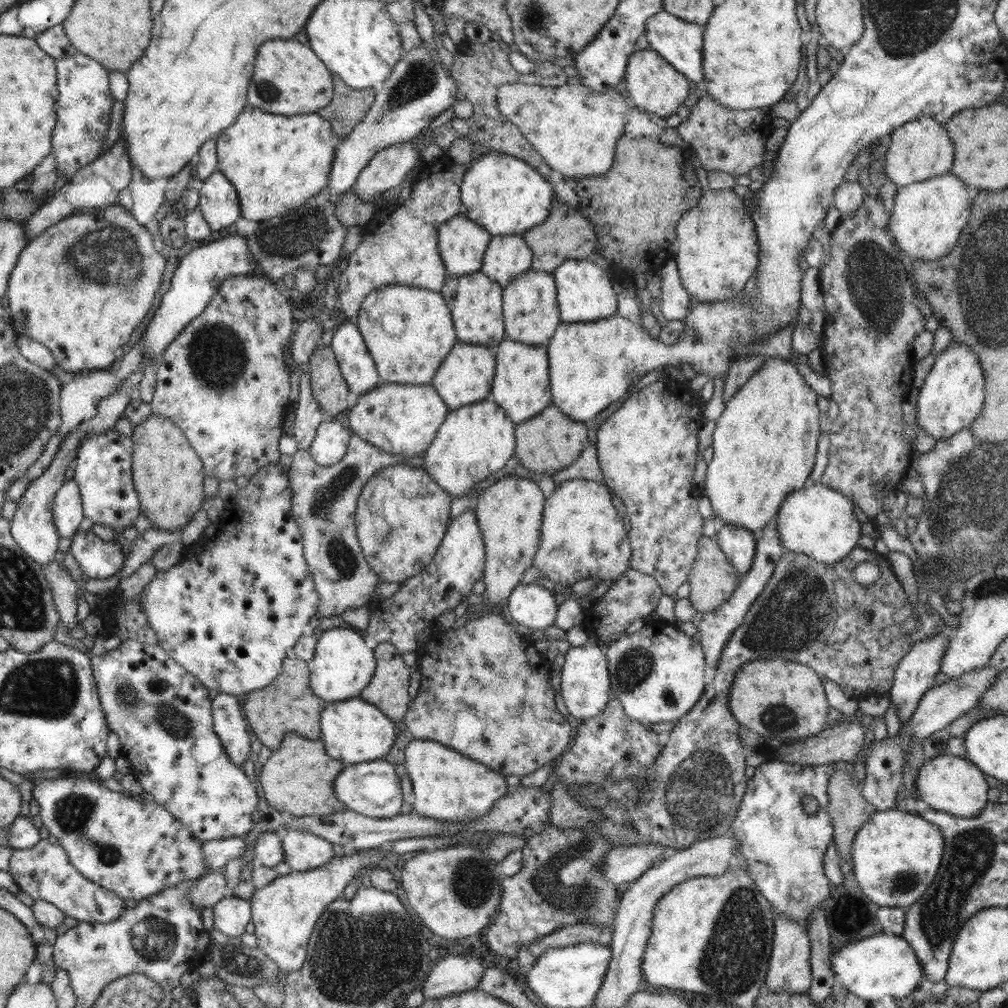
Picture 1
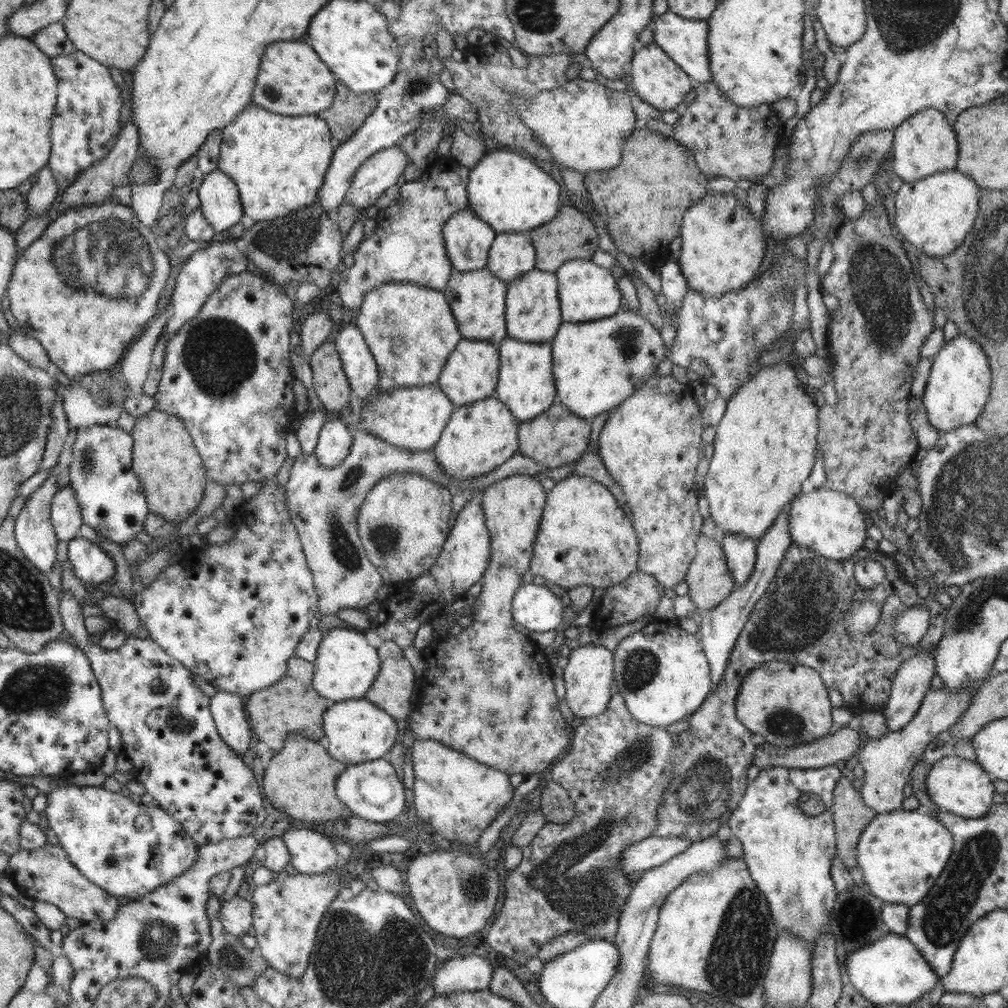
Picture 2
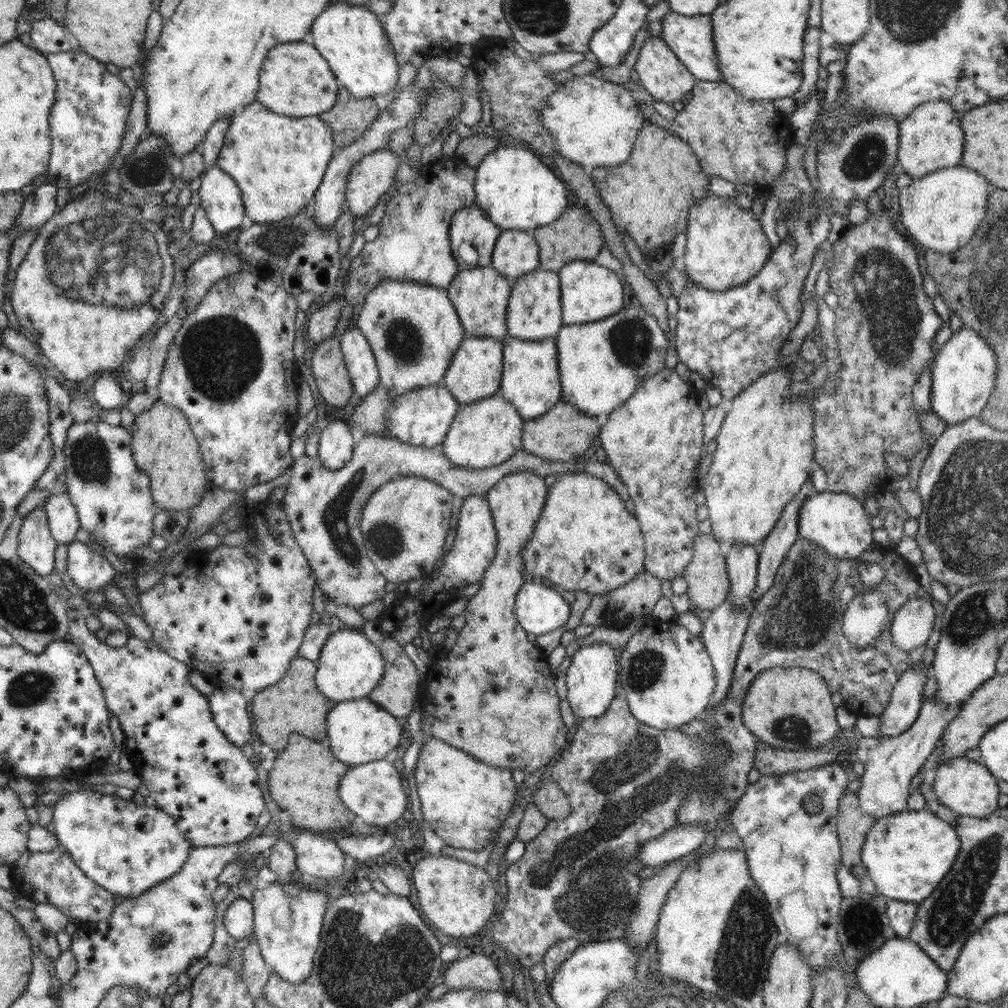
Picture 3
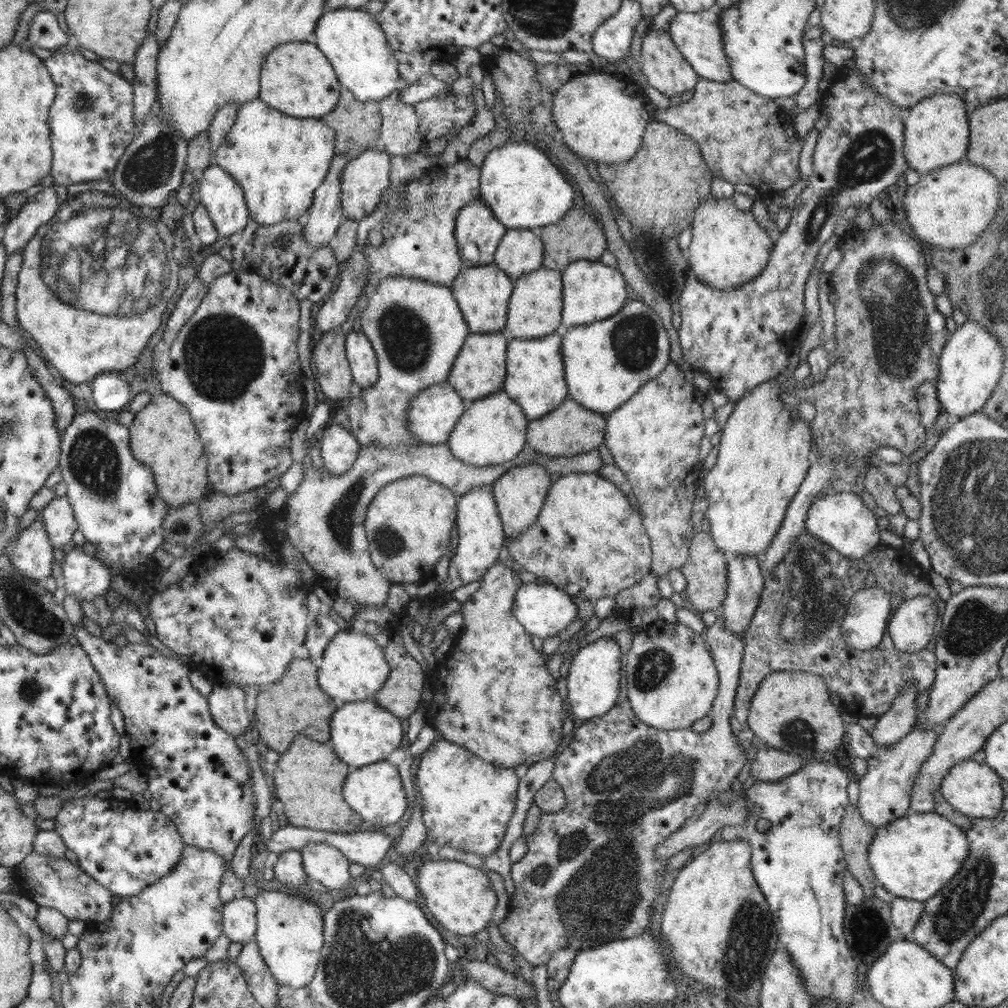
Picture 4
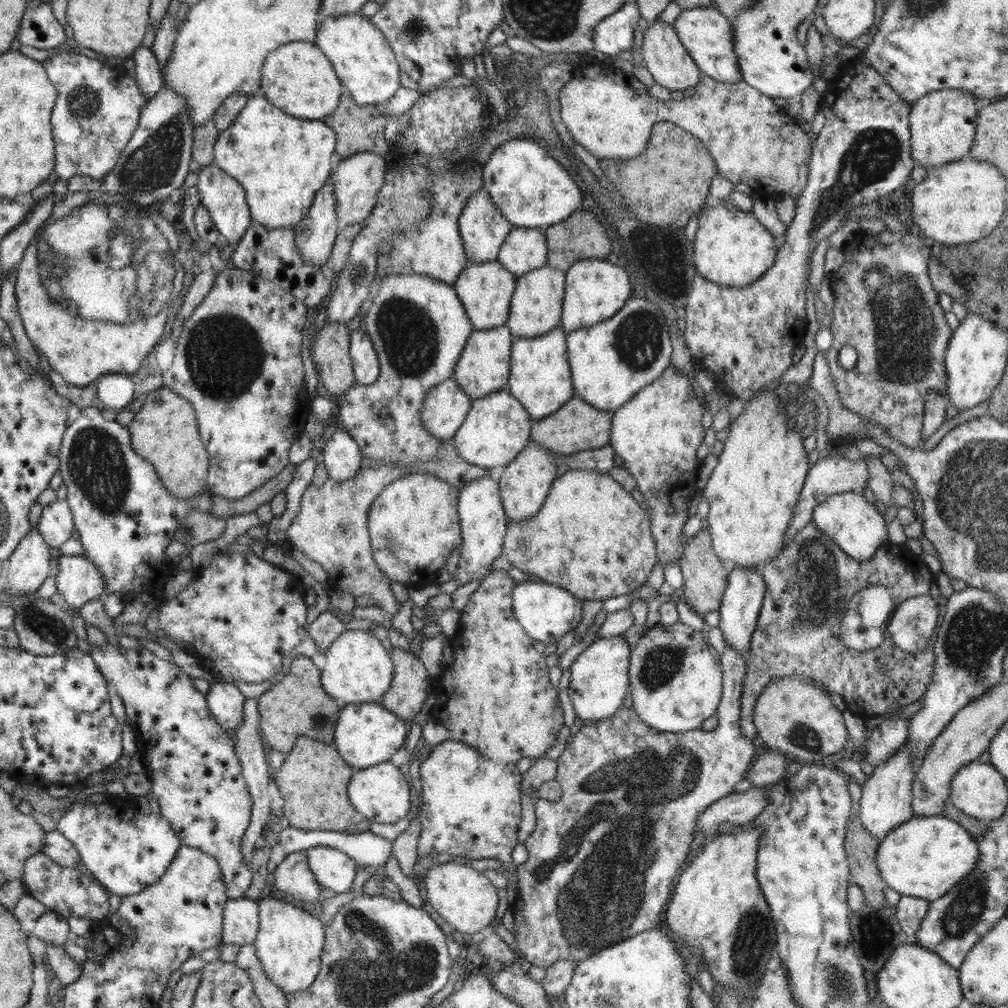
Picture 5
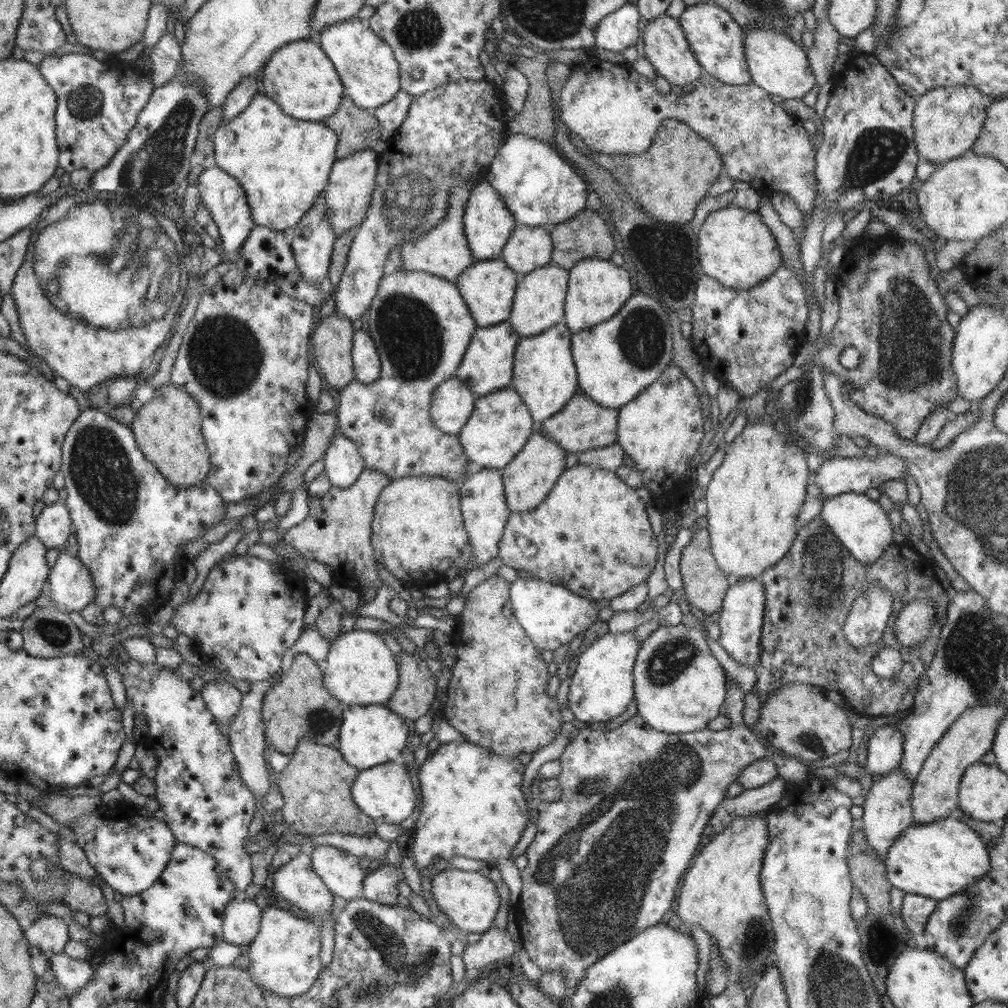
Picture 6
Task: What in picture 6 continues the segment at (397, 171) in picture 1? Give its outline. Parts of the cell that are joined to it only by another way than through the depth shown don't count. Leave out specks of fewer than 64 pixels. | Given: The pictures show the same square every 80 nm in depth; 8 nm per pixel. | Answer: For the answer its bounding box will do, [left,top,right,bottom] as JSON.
[322,150,379,238]

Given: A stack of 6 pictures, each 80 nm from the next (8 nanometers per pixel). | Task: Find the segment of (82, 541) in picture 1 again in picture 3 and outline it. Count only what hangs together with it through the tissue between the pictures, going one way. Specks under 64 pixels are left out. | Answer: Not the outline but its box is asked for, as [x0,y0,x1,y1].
[66,541,116,596]

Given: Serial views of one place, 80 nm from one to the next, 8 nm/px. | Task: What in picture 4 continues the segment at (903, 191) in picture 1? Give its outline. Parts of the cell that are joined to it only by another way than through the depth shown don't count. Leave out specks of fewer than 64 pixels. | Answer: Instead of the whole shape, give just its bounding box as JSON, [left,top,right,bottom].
[903,161,1001,249]

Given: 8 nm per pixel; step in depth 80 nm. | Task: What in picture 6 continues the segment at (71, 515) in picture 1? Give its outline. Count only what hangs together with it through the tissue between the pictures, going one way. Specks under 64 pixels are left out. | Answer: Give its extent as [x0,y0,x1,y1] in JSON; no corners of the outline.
[35,503,73,548]

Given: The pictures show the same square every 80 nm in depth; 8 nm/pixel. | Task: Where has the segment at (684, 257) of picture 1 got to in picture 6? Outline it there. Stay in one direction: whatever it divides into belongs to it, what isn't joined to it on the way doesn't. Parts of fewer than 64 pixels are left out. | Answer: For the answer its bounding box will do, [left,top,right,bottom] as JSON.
[697,206,781,289]

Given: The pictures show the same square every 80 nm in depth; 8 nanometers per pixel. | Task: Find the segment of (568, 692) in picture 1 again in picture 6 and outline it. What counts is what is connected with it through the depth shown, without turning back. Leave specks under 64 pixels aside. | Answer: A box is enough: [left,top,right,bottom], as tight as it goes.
[568,632,642,724]

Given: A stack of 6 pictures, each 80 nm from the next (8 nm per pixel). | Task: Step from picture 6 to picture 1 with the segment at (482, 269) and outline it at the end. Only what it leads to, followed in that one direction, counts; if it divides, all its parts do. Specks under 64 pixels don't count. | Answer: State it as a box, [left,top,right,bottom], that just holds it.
[439,270,506,349]

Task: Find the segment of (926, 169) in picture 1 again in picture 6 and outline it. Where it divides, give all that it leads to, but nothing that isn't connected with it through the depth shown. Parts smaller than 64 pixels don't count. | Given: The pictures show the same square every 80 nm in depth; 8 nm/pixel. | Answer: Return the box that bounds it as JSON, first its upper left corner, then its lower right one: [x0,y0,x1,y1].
[913,86,996,163]

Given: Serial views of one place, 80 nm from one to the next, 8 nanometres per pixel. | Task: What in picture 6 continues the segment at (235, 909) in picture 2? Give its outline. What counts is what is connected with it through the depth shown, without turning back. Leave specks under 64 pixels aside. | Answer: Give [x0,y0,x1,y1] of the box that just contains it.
[223,897,260,946]

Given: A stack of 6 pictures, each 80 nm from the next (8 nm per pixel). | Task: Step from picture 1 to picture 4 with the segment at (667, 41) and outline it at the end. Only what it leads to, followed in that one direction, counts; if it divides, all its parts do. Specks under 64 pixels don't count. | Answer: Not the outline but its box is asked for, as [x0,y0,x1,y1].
[667,4,734,82]

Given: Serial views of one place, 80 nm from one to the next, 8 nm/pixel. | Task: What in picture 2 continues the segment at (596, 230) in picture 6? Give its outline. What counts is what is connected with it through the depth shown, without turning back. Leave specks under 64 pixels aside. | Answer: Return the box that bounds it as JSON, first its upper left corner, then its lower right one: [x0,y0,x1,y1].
[527,204,598,273]

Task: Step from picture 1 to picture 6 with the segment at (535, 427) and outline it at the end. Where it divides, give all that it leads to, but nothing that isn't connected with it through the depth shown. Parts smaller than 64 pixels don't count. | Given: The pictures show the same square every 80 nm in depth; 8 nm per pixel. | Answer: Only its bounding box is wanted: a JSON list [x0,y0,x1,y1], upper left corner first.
[535,392,619,453]

